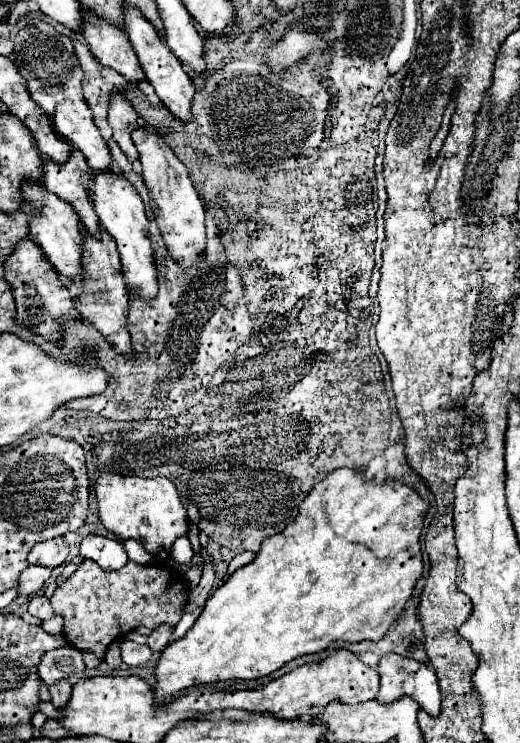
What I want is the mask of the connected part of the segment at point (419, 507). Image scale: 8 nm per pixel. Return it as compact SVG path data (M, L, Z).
M336 469L334 473L328 475L328 479L320 481L318 485L312 487L312 491L308 493L304 505L300 505L298 517L294 521L294 525L288 525L282 533L278 533L276 537L268 539L262 543L262 549L258 551L258 557L254 559L254 563L244 565L244 569L238 569L236 573L232 573L206 601L200 617L196 619L196 623L188 629L188 633L178 639L172 641L160 655L156 669L154 669L154 701L156 705L164 705L166 697L172 697L176 691L192 687L192 685L204 685L204 683L216 683L216 681L224 681L224 679L260 679L264 675L270 675L272 671L280 669L284 663L308 655L308 653L318 653L328 649L334 641L364 641L364 639L380 639L388 629L398 613L404 609L404 603L410 599L414 583L420 579L422 575L422 551L420 551L420 531L422 531L422 515L426 513L428 503L408 485L400 483L400 481L384 481L382 485L376 485L374 481L364 481L362 473L356 473L352 469Z

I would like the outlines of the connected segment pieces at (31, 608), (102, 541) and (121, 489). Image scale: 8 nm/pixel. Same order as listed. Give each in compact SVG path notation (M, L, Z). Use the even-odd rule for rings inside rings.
M34 595L34 597L30 599L30 603L28 603L28 613L34 615L34 617L40 617L42 621L46 621L46 619L50 619L50 617L54 615L54 609L50 607L48 597L44 597L44 595Z
M100 535L84 537L80 543L80 555L84 559L94 559L106 571L120 569L122 563L128 561L122 541L100 537Z
M100 471L96 483L94 483L94 491L96 491L96 499L98 499L98 511L100 511L100 521L104 523L104 527L112 533L116 533L118 539L138 539L148 553L156 553L158 549L166 549L170 551L172 543L180 537L186 535L186 527L188 527L188 517L186 517L186 509L178 497L176 485L166 479L166 477L154 477L154 479L146 479L146 477L134 477L134 475L118 475L112 471Z

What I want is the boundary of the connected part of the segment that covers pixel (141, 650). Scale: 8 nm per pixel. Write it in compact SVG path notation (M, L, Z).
M124 639L122 643L122 661L130 667L138 667L138 665L144 665L150 657L152 657L152 651L148 645L138 645L130 639Z

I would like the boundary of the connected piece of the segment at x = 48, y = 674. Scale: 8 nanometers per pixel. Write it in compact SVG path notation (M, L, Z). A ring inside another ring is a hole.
M70 645L52 649L42 655L38 663L38 673L44 683L56 683L58 679L68 679L72 685L84 677L82 653Z

